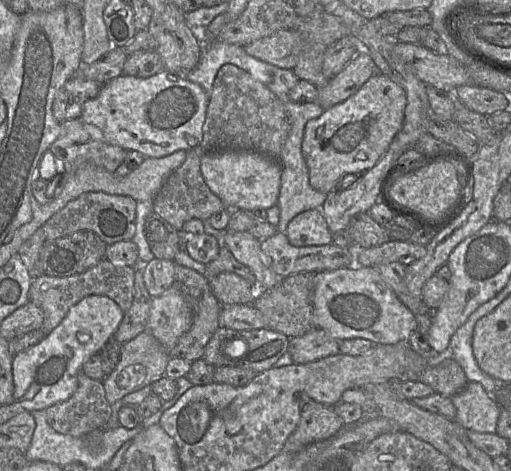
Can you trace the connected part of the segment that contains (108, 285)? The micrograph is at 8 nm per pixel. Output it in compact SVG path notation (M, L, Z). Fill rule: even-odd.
M104 259L78 275L68 277L42 275L33 279L29 290L29 301L43 310L44 322L41 330L45 335L48 335L62 322L73 305L90 295L107 296L119 305L123 313L126 313L133 302L134 281L134 266L114 264Z

